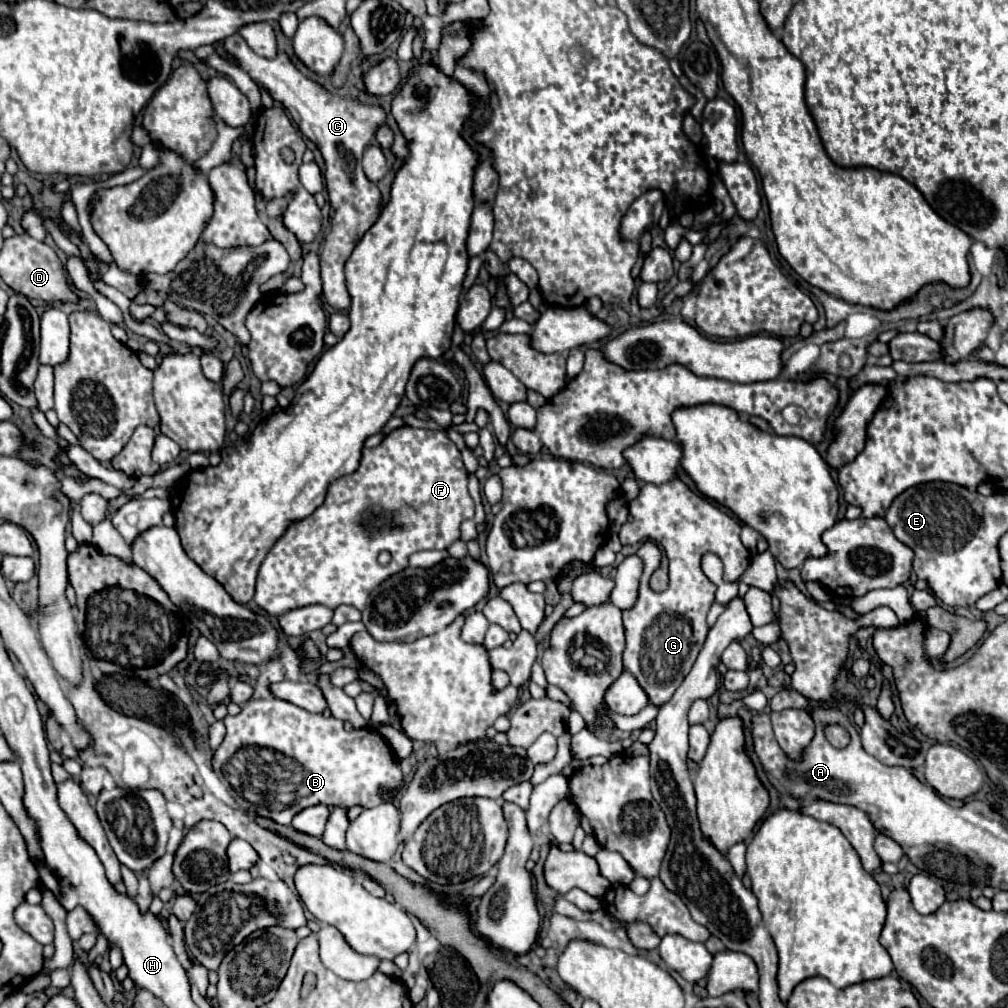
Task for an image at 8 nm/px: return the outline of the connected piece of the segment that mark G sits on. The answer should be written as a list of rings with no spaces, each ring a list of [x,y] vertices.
[[[672,479],[664,485],[644,483],[640,487],[640,495],[634,501],[630,501],[628,511],[634,519],[630,523],[624,523],[620,529],[622,545],[638,543],[638,535],[648,535],[650,541],[656,541],[664,549],[664,553],[670,561],[670,583],[668,583],[666,591],[654,593],[654,591],[650,591],[648,581],[640,581],[640,595],[638,595],[636,605],[632,607],[632,611],[622,613],[624,629],[626,629],[626,651],[624,651],[622,661],[624,661],[624,669],[628,669],[638,679],[642,689],[648,693],[650,703],[664,705],[672,697],[672,693],[678,689],[680,681],[684,681],[684,677],[690,673],[690,669],[706,641],[706,635],[708,635],[706,613],[708,613],[710,605],[714,603],[716,585],[710,583],[710,579],[706,579],[706,575],[702,571],[704,553],[714,553],[724,561],[724,579],[738,579],[750,563],[750,551],[740,543],[738,521],[730,517],[728,513],[724,513],[716,503],[694,493],[680,479]]]

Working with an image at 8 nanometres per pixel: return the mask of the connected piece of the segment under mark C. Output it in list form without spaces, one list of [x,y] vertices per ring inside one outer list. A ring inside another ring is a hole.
[[[232,35],[224,39],[224,49],[234,55],[240,63],[242,69],[250,73],[250,77],[262,85],[272,99],[280,101],[300,127],[300,131],[314,141],[326,161],[326,189],[328,189],[328,199],[330,205],[334,207],[336,215],[332,219],[332,231],[328,233],[324,241],[324,249],[320,255],[320,271],[322,271],[322,283],[324,283],[324,301],[332,305],[334,309],[348,309],[350,307],[350,295],[346,291],[344,283],[344,263],[350,257],[350,253],[356,247],[356,241],[372,227],[372,223],[380,215],[380,191],[378,187],[368,181],[368,177],[362,171],[362,153],[366,145],[370,143],[374,135],[374,127],[382,125],[386,119],[386,113],[382,107],[370,107],[370,105],[360,105],[342,97],[332,95],[328,89],[324,89],[320,83],[308,79],[302,75],[288,53],[280,51],[274,59],[266,59],[256,55],[248,43],[240,35]]]

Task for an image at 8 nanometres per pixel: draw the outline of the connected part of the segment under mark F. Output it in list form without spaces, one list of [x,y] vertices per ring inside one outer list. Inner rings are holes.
[[[408,425],[394,429],[378,447],[362,449],[358,469],[336,479],[328,487],[324,503],[312,515],[288,525],[258,571],[254,601],[270,615],[282,615],[290,609],[312,603],[322,603],[330,609],[348,603],[362,611],[372,589],[376,589],[386,577],[404,569],[412,553],[424,549],[446,549],[460,537],[460,523],[474,517],[474,501],[468,493],[466,477],[460,451],[444,431],[414,429]],[[382,549],[392,553],[392,561],[386,567],[376,559]]]

